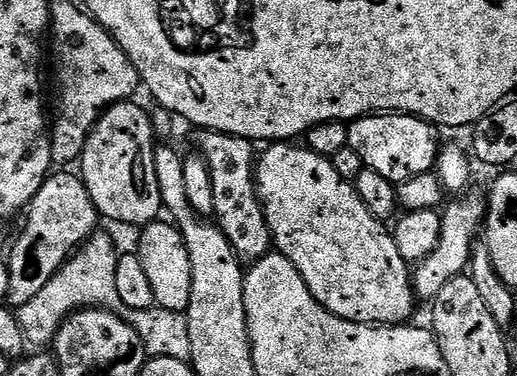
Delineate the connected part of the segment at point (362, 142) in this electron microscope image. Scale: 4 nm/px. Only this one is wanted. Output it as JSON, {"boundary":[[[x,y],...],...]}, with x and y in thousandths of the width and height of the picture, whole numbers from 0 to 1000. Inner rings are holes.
{"boundary":[[[729,301],[673,327],[673,388],[700,418],[706,447],[727,455],[756,487],[776,487],[809,460],[838,452],[851,415],[853,351],[809,306]]]}

